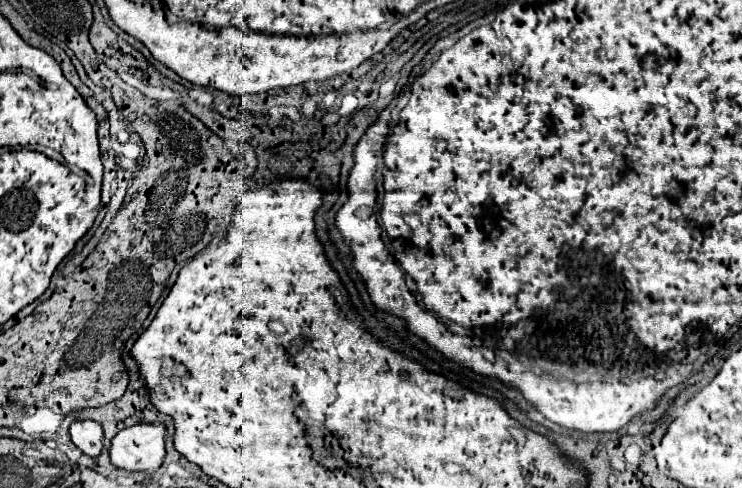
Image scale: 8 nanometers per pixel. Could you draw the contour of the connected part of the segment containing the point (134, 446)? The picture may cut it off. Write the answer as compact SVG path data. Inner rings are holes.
M137 424L121 430L109 448L111 464L127 472L155 472L165 458L165 428Z

